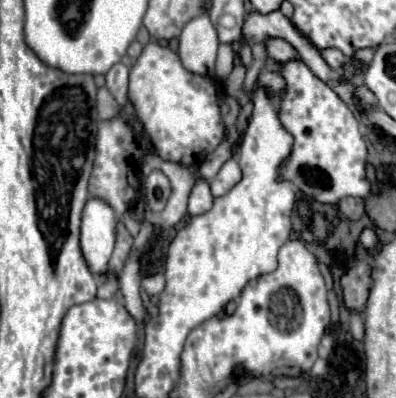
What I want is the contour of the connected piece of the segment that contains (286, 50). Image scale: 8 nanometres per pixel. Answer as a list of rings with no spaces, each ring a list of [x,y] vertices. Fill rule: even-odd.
[[[268,39],[266,47],[268,47],[268,55],[272,59],[280,61],[280,63],[288,63],[292,59],[300,59],[298,53],[296,53],[296,49],[290,43],[286,43],[284,39]]]

